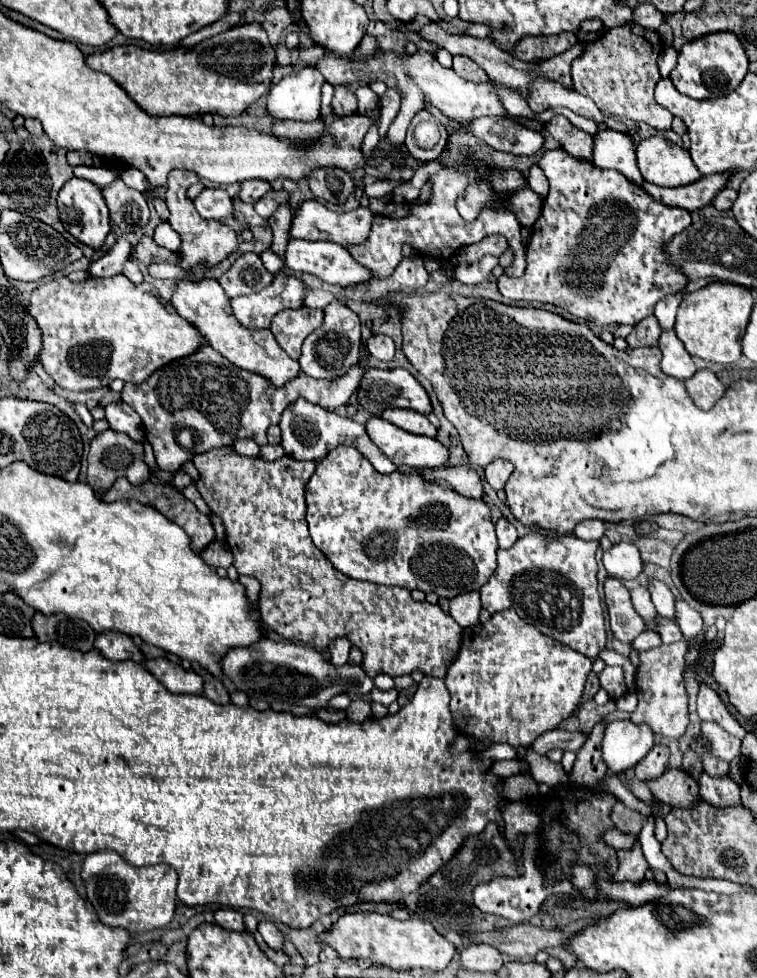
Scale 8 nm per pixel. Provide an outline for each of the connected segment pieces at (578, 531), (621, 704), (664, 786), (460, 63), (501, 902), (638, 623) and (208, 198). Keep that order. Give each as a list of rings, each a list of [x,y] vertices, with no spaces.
[[[583,520],[575,526],[573,534],[581,540],[599,540],[605,534],[605,522],[603,520]]]
[[[634,690],[627,691],[626,694],[616,700],[616,707],[624,712],[633,713],[637,708],[638,700]]]
[[[667,768],[659,778],[647,780],[647,786],[653,796],[667,806],[689,808],[695,804],[695,800],[699,800],[697,780],[679,768]]]
[[[457,54],[453,58],[453,70],[461,78],[467,78],[471,82],[483,82],[483,80],[487,80],[487,74],[475,62],[471,58],[467,58],[467,56],[461,56],[461,54]]]
[[[534,834],[526,836],[523,845],[523,859],[525,873],[521,878],[495,878],[491,882],[485,882],[485,884],[479,884],[475,890],[473,890],[473,902],[475,906],[481,910],[481,912],[487,912],[487,914],[497,914],[497,916],[503,916],[511,922],[525,922],[529,920],[531,916],[539,914],[539,908],[541,904],[551,898],[551,896],[563,896],[569,895],[574,899],[583,899],[581,892],[577,891],[575,886],[565,878],[553,886],[543,886],[545,884],[545,872],[539,870],[535,866],[535,853],[539,848],[539,839]]]
[[[609,576],[605,580],[605,604],[609,610],[613,636],[621,642],[633,642],[643,630],[647,630],[645,620],[635,612],[631,604],[629,590],[617,578]]]
[[[205,188],[195,200],[193,200],[197,212],[203,218],[215,218],[215,220],[225,220],[227,216],[233,214],[233,200],[229,194],[221,188]]]

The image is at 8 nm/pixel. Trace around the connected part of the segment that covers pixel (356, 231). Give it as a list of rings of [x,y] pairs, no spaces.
[[[371,198],[371,208],[359,206],[351,212],[335,212],[325,208],[321,202],[315,200],[307,200],[300,204],[299,210],[295,212],[293,224],[291,224],[291,234],[289,238],[307,238],[307,240],[327,240],[327,242],[335,242],[335,244],[343,244],[347,246],[355,246],[355,244],[363,244],[369,234],[371,234],[371,222],[373,222],[373,212],[379,212],[383,208],[379,198]]]

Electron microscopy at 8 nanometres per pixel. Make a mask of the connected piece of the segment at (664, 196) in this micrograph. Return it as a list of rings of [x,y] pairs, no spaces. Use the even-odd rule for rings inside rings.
[[[721,172],[715,176],[703,176],[691,186],[677,186],[677,188],[663,188],[645,182],[643,190],[647,190],[655,200],[667,204],[667,206],[679,206],[689,212],[695,212],[707,204],[713,202],[713,198],[727,188],[731,178],[731,172]]]

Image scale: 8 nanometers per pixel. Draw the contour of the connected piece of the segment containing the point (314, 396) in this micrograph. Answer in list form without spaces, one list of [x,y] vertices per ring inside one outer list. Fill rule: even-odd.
[[[205,344],[195,354],[173,360],[159,368],[143,384],[125,384],[121,400],[141,416],[159,468],[165,472],[175,472],[187,460],[193,460],[193,456],[213,448],[231,446],[239,438],[251,438],[259,446],[267,444],[267,428],[273,422],[279,422],[291,400],[303,397],[311,404],[319,404],[331,410],[345,406],[359,384],[365,360],[367,352],[363,348],[363,356],[357,368],[351,368],[351,372],[339,380],[331,382],[307,378],[301,372],[283,388],[275,388],[271,382],[267,382],[267,378],[259,378],[253,372],[237,368]],[[177,444],[181,448],[177,448]]]

